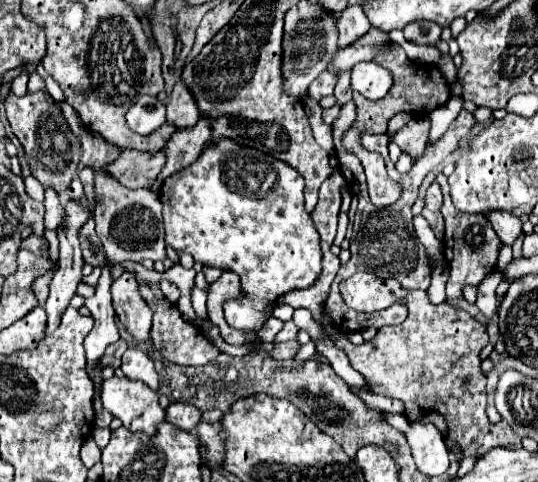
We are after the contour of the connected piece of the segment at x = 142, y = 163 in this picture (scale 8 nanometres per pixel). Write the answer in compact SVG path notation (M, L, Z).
M122 149L118 159L106 167L106 173L120 181L128 189L150 187L158 177L160 167L164 167L164 151L152 155L134 149Z

